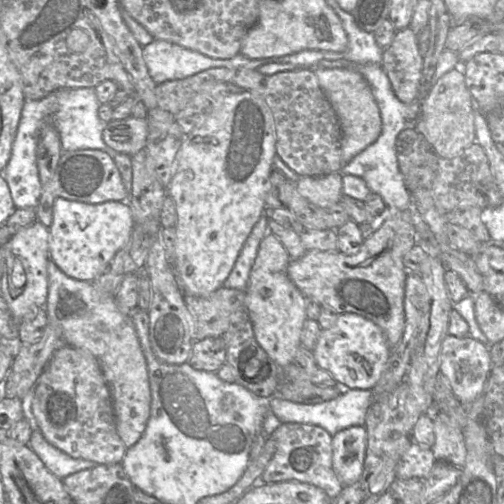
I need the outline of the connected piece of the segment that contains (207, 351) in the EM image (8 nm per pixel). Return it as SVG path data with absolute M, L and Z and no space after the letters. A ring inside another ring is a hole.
M222 337L196 341L188 363L196 370L217 372L226 363L226 344Z

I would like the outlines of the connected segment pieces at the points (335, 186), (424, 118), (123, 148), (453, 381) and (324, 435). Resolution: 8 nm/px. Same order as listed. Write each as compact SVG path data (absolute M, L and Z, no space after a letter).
M340 171L324 176L304 176L295 185L298 193L310 203L328 209L341 201L342 176Z
M454 68L433 83L420 98L420 114L415 128L433 151L442 158L452 159L476 142L473 98L466 86L464 72Z
M133 116L112 120L106 123L103 130L103 140L111 149L130 156L146 146L147 137L147 119L138 119Z
M448 334L444 338L440 351L440 372L449 380L454 395L465 406L483 395L492 367L490 346L471 336L458 338Z
M281 423L270 437L276 442L276 451L261 476L261 482L298 481L312 484L322 489L331 500L343 490L344 485L333 469L333 436L325 429L310 424Z

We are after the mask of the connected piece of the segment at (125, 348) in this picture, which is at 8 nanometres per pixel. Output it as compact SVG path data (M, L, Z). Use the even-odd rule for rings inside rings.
M49 258L48 295L45 303L48 323L69 346L90 351L99 361L112 395L117 432L128 448L142 437L150 416L151 391L145 356L131 319L118 308L115 296L100 297L92 282L73 279Z

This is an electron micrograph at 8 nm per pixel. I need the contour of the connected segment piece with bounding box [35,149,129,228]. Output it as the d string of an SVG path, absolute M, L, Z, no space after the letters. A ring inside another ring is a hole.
M80 149L62 151L53 174L42 185L40 198L35 211L37 220L47 228L52 223L53 202L58 197L98 204L107 201L128 201L129 194L125 189L120 172L111 156L102 150Z

